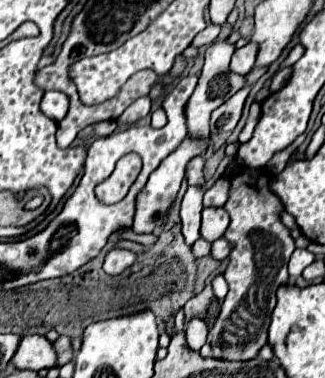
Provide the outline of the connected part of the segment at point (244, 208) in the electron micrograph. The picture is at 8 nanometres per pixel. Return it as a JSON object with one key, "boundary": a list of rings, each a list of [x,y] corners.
{"boundary":[[[241,168],[241,172],[231,178],[229,200],[223,206],[231,216],[231,224],[223,234],[233,246],[229,266],[225,270],[229,294],[221,304],[217,324],[209,330],[213,356],[217,358],[251,360],[257,356],[259,348],[267,344],[267,328],[275,308],[275,292],[289,280],[287,262],[295,250],[295,244],[291,230],[281,222],[285,206],[279,196],[269,190],[271,178],[273,176],[263,168]]]}

